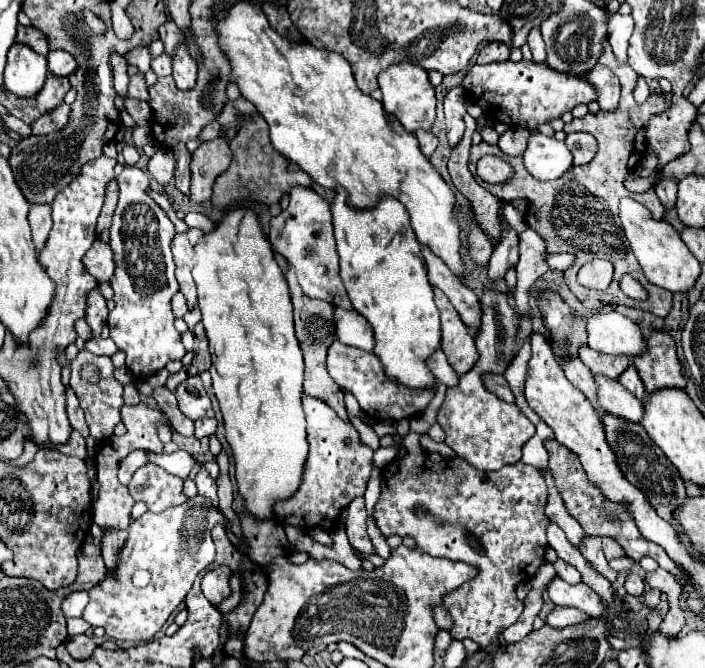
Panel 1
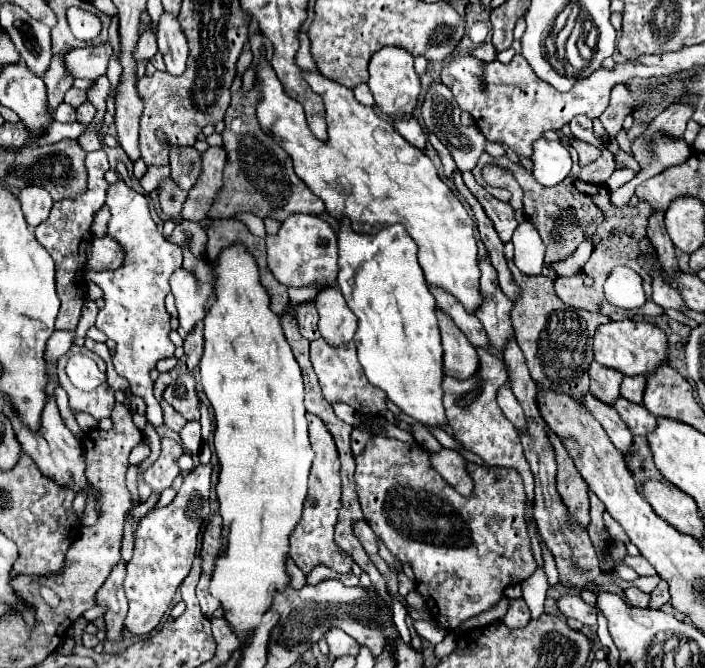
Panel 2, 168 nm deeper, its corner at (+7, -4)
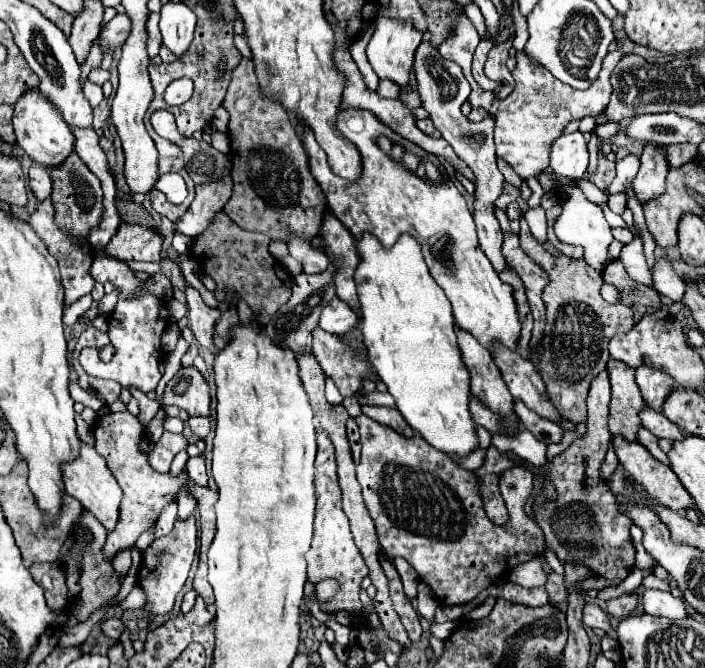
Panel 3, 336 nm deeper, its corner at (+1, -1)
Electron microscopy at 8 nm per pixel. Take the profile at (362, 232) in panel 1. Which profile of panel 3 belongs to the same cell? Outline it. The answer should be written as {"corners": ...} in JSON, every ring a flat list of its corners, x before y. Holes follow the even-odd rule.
{"corners":[[365,234,357,242,357,250,363,258,355,272,363,316,361,332,373,368,413,430,451,458,469,456,479,448,469,412,471,378,457,346,451,304,431,278,419,242,403,234,391,250,385,250,375,236]]}

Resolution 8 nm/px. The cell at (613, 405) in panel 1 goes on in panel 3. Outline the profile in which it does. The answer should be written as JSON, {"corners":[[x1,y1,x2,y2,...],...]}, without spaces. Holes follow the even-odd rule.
{"corners":[[645,408,641,414,641,420,643,420,643,426,653,432,657,438,669,438,669,440,685,440,685,432,679,430,675,424,671,424,671,420,667,420,663,414,651,410,651,408]]}

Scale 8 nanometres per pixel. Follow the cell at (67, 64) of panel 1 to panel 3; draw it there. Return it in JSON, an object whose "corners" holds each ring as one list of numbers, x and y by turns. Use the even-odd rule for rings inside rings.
{"corners":[[117,14,101,32,99,42,101,42,101,50,113,48,119,50,123,46,123,42,127,40,127,36,131,34,131,18,127,14]]}

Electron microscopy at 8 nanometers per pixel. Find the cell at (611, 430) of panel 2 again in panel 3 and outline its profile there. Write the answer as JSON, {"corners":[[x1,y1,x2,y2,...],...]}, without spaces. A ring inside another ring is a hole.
{"corners":[[641,428,639,430,639,436,637,436,637,440,659,460,659,462,663,462,663,464,669,464,669,460,667,460,667,454,659,448,659,440,657,440,657,436,653,436,649,430,645,430,645,428]]}

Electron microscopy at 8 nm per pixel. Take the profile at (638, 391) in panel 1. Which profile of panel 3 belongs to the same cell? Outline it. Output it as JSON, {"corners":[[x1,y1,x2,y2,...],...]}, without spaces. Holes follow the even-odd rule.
{"corners":[[639,366,637,368,637,386,641,388,643,400,655,412,661,412,663,400,669,396,671,388,675,388,675,380,667,376,663,370]]}

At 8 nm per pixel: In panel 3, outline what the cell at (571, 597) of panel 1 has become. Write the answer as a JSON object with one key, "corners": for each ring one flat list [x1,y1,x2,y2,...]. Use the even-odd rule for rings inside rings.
{"corners":[[585,604,583,608,583,624,589,628,599,628,603,632,611,630,611,622,605,610,601,610,597,604]]}

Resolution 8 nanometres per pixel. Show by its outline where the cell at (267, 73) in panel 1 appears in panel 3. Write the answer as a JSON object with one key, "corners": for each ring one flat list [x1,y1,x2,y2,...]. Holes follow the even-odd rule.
{"corners":[[341,110,337,118,337,128,359,148,363,156,363,174,357,182,349,182,333,174,327,164,327,156,323,156,323,150,315,142,313,134,309,130,301,132,311,172,321,186,331,212,355,234,357,240,361,240,363,234,369,232,383,244,383,248,391,248,401,234,411,234,423,248,423,258,429,266,431,276,445,290,453,306,457,326,475,336,479,344,485,346,489,352,493,352,493,344,497,342,511,350,517,350,521,324,517,316,513,288,499,278,487,256,483,256,467,202,457,186,449,182,439,158,427,154,423,148,395,134,367,110],[383,136,389,138,391,154,385,154,379,146,379,138],[405,152,415,154,423,162,433,162,443,174,443,180,427,182,415,170,403,166,401,158]]}

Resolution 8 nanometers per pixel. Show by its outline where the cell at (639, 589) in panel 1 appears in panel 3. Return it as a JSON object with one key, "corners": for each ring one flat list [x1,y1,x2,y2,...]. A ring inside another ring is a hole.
{"corners":[[645,590,641,596,643,610,651,616,665,616,671,620,687,618,687,606,683,600,673,598,671,592,659,592,659,590]]}

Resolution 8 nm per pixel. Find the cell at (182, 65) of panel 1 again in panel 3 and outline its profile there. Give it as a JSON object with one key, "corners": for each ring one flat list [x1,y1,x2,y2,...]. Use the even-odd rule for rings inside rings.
{"corners":[[167,2,161,8,161,22,159,22,163,44,173,54,181,56,181,52,185,52,193,40,195,22,197,22,197,16,187,4]]}

